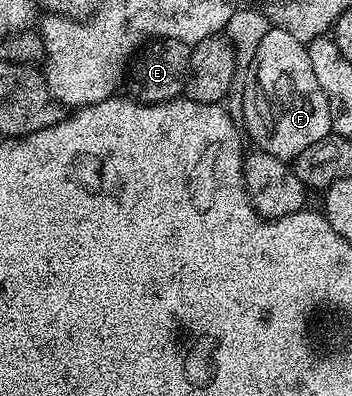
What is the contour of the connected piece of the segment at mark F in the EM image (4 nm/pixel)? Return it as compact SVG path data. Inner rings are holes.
M269 27L262 43L258 43L258 51L254 51L254 59L246 71L248 77L242 81L244 90L244 120L243 128L246 137L252 141L261 153L269 153L279 161L295 162L306 147L314 147L322 139L326 139L332 133L330 123L330 107L326 99L326 91L322 91L317 77L314 75L314 66L310 64L310 55L305 42L294 39L290 31Z

